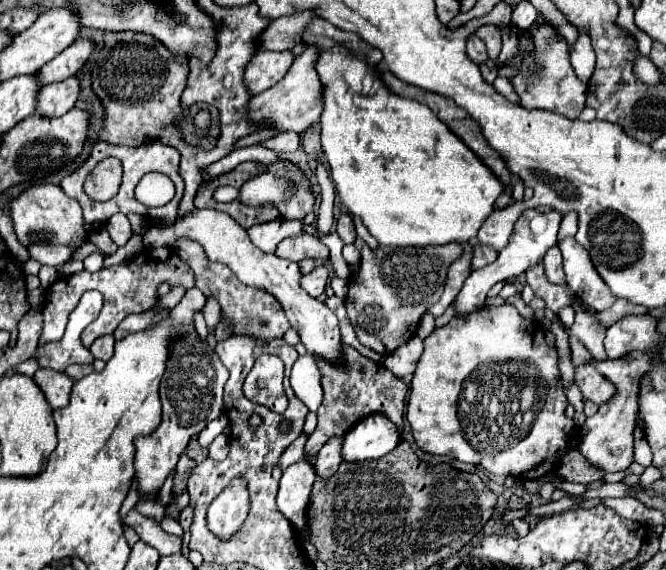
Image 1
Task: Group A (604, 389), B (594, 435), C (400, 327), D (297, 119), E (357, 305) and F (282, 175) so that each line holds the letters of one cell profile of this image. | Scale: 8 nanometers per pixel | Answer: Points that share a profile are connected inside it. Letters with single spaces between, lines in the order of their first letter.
A
B
C E
D
F

